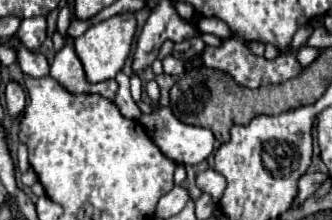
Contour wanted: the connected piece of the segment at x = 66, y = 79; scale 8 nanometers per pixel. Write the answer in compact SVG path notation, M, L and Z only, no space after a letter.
M66 44L62 50L56 52L54 62L50 64L50 76L72 94L100 94L108 100L114 100L118 92L116 80L106 80L100 84L90 84L86 80L82 64L74 54L72 44Z

